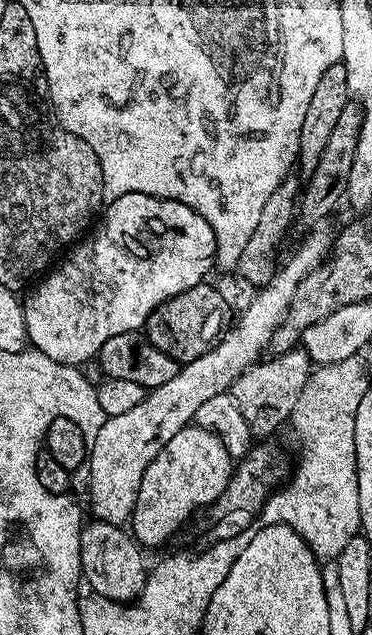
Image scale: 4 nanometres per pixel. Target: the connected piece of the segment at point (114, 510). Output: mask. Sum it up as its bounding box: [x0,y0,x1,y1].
[88,227,334,525]

